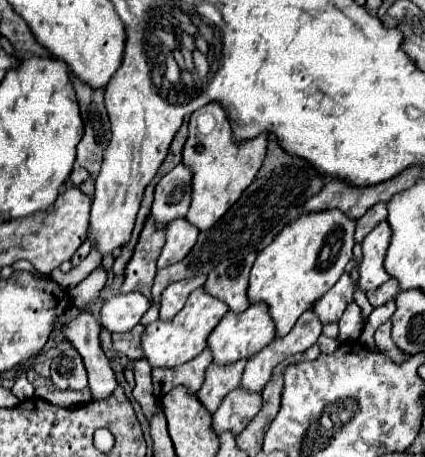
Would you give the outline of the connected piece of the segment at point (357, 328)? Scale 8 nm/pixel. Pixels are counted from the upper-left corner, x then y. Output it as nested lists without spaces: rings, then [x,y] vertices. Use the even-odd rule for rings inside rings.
[[[349,303],[339,321],[339,341],[357,341],[363,331],[363,317],[355,303]]]

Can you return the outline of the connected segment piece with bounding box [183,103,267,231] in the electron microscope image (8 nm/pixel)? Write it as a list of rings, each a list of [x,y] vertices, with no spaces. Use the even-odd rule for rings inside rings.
[[[209,103],[199,111],[195,111],[189,121],[189,137],[183,149],[183,163],[193,173],[191,205],[185,219],[199,231],[211,229],[241,197],[241,193],[251,185],[265,159],[265,149],[267,149],[267,135],[235,143],[231,135],[231,125],[219,103]]]

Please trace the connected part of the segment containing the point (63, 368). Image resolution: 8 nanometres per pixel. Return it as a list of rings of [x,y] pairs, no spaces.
[[[75,349],[61,351],[51,361],[51,381],[57,389],[83,389],[87,387],[87,371]]]

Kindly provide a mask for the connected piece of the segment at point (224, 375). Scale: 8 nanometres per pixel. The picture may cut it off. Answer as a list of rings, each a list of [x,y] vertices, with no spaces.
[[[237,361],[231,365],[223,365],[223,367],[219,367],[219,365],[207,367],[205,383],[197,391],[197,399],[205,405],[205,409],[215,413],[217,407],[221,405],[223,397],[239,387],[243,367],[245,367],[245,361]]]

